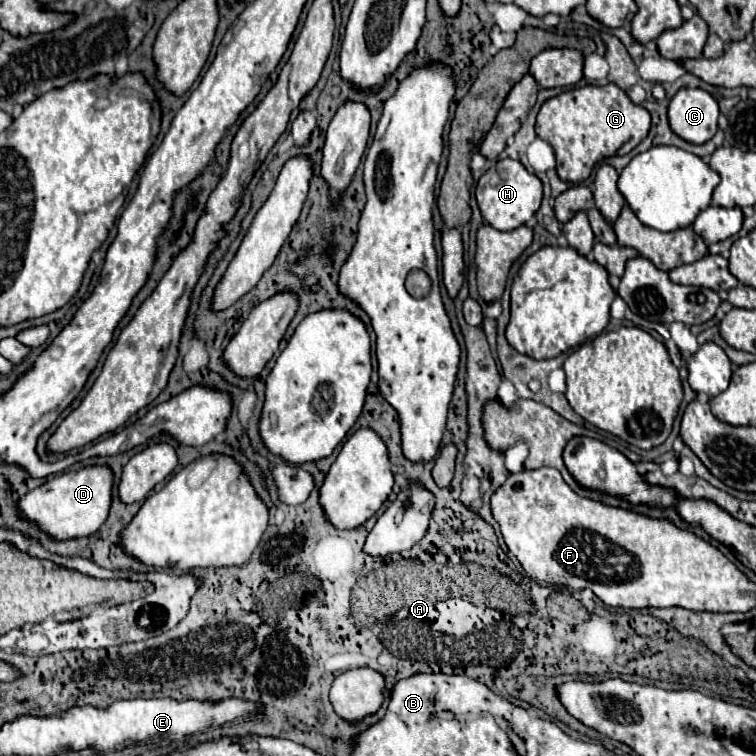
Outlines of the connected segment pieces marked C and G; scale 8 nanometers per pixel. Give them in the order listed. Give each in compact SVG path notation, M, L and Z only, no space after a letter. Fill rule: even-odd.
M679 89L669 101L669 125L685 141L701 145L717 131L719 105L703 89Z
M615 83L603 87L585 85L547 99L537 115L535 131L547 141L557 157L557 173L563 181L585 181L601 159L617 155L617 151L633 139L633 147L641 143L651 127L651 115L641 105L635 105Z

